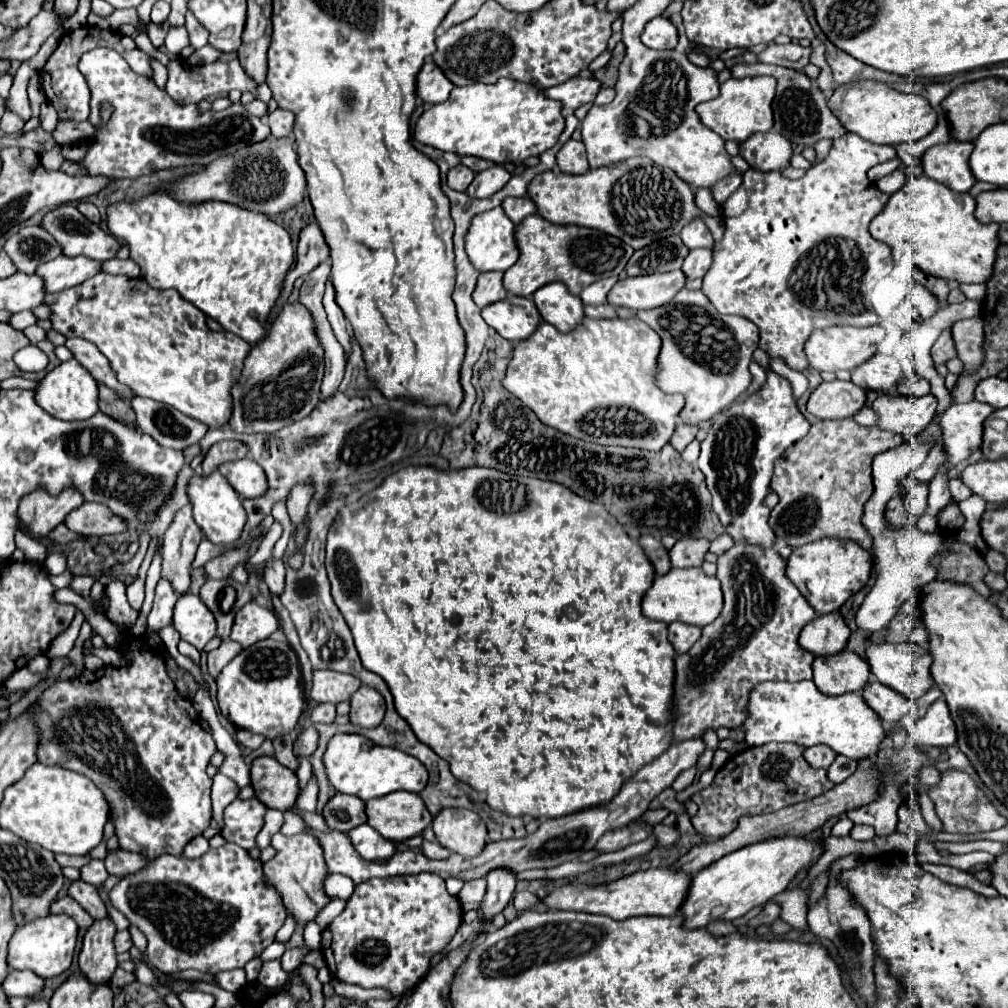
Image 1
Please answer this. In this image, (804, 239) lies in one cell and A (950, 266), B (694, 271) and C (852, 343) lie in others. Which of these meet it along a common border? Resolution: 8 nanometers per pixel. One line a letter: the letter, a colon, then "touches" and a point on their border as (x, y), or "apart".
A: touches (871, 222)
B: touches (710, 265)
C: touches (808, 337)

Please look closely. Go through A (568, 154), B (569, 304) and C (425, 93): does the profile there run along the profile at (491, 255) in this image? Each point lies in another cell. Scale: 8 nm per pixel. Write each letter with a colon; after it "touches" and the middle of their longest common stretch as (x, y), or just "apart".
A: apart
B: apart
C: apart

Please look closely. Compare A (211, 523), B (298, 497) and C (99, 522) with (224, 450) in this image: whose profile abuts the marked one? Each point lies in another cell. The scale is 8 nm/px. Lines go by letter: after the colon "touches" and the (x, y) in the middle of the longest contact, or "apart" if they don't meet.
A: touches (208, 475)
B: apart
C: apart

